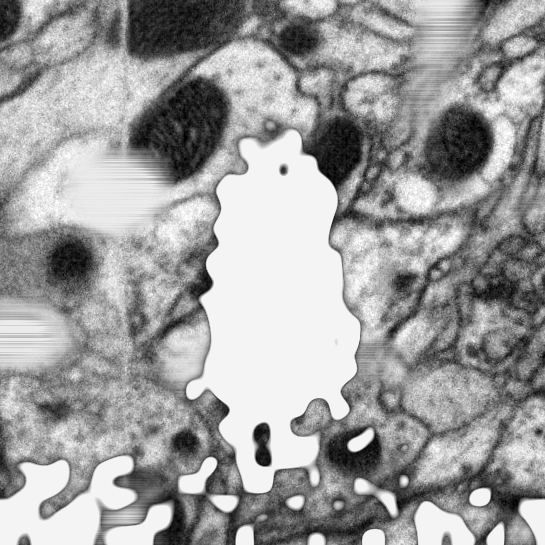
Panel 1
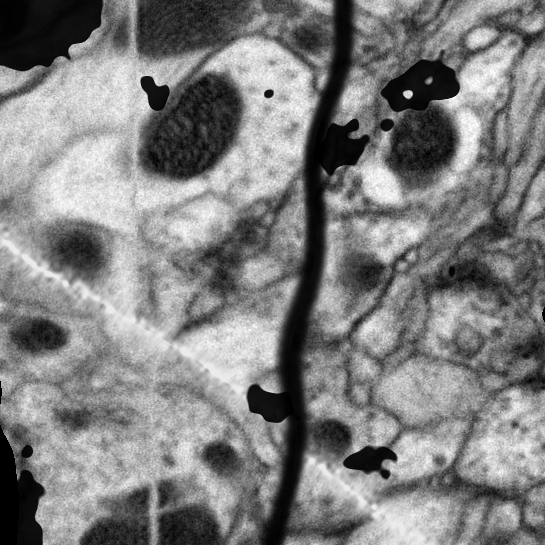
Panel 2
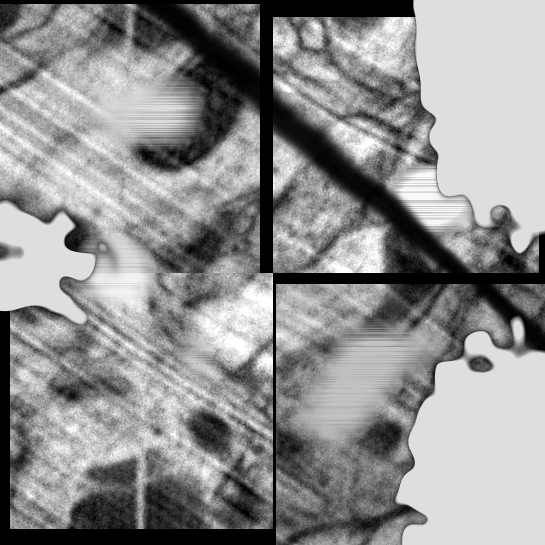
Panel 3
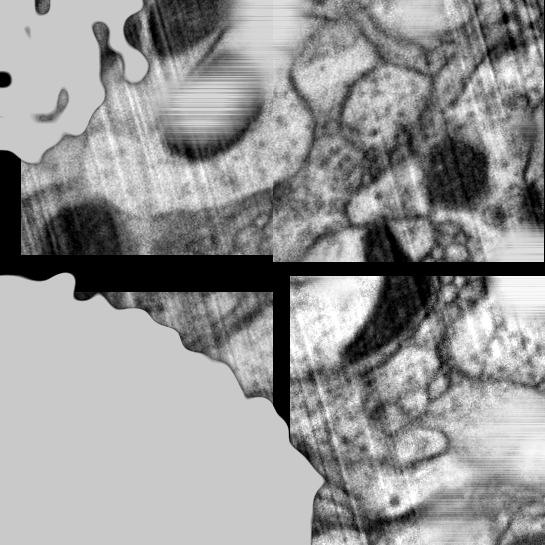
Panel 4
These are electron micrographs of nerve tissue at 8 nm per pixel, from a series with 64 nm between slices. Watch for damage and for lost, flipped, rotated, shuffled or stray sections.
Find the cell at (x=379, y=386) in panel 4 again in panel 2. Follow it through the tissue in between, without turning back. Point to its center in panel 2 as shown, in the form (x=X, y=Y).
(x=380, y=333)

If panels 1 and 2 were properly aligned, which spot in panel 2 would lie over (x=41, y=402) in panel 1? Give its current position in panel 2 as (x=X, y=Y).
(x=59, y=409)

